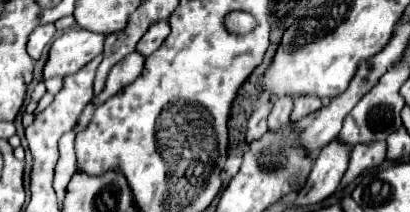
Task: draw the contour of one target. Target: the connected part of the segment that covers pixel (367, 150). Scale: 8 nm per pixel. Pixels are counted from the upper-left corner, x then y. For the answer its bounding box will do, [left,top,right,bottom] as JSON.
[339,142,387,188]

